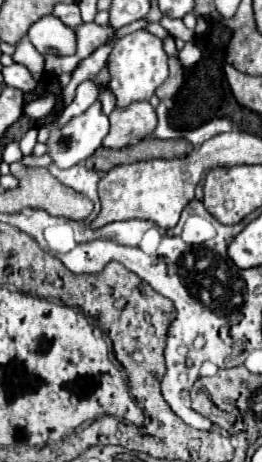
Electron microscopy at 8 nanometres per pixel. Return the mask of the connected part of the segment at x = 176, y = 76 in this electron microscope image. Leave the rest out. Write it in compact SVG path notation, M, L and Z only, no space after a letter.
M170 56L170 58L168 58L168 66L170 66L170 74L168 74L168 78L164 80L164 84L156 90L156 96L158 96L160 100L172 98L172 96L178 92L178 88L182 86L182 80L184 80L184 76L182 76L182 64L178 62L176 56Z

